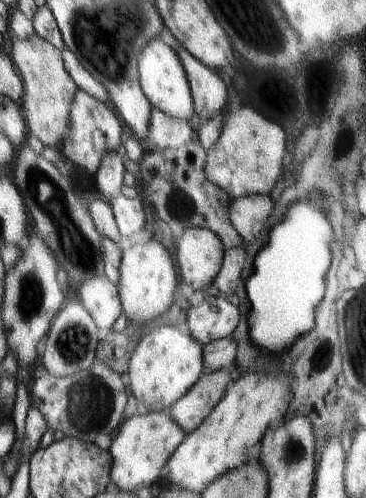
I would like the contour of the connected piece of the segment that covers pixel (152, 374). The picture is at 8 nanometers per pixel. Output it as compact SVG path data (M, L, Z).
M175 325L162 326L147 333L135 347L135 351L129 359L130 387L138 403L143 404L149 412L169 412L170 407L183 398L204 373L202 345L197 343L193 337L181 334Z

